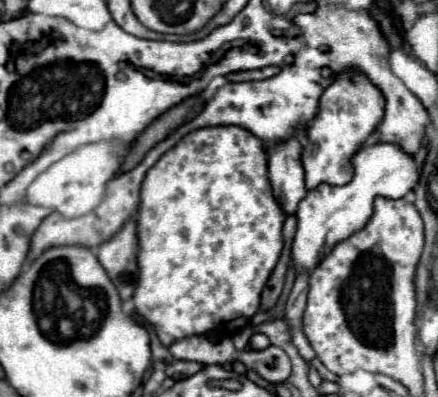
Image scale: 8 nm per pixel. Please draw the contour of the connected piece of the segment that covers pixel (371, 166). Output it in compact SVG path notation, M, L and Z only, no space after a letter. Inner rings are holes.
M378 142L374 146L364 146L356 152L352 164L354 178L346 186L322 184L310 190L298 206L298 230L292 242L292 262L300 272L310 272L332 250L334 242L346 240L350 234L354 234L354 230L360 230L370 220L376 196L394 200L404 198L420 178L416 158L404 152L398 144Z

